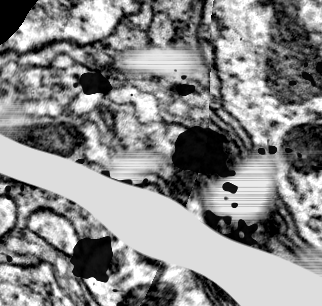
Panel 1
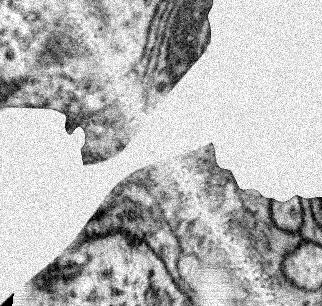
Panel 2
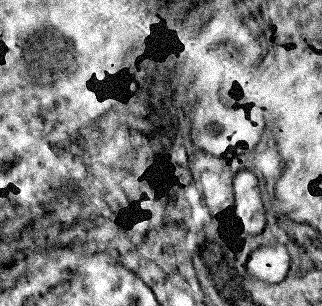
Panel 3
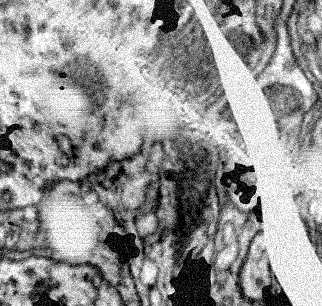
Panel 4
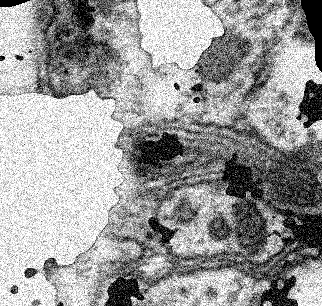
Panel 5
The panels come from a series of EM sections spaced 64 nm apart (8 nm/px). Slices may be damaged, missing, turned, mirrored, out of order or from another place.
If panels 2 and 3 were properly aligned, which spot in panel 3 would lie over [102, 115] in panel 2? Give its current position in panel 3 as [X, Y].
[70, 149]

